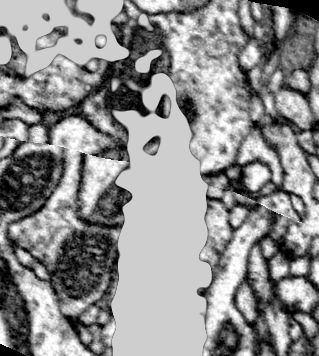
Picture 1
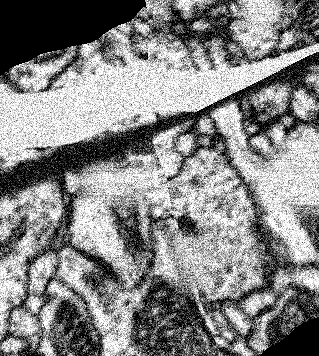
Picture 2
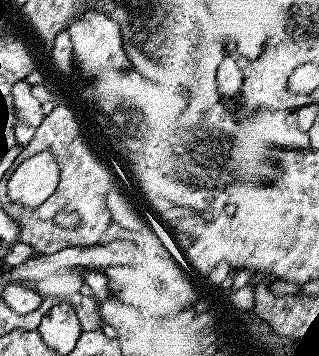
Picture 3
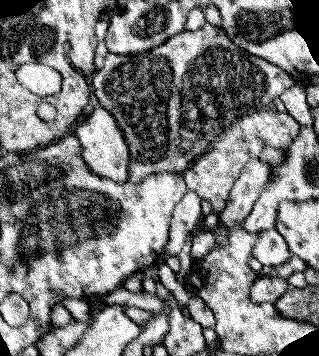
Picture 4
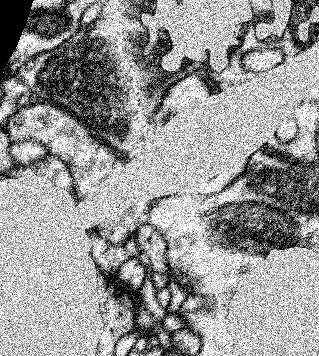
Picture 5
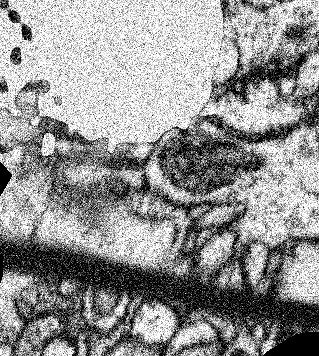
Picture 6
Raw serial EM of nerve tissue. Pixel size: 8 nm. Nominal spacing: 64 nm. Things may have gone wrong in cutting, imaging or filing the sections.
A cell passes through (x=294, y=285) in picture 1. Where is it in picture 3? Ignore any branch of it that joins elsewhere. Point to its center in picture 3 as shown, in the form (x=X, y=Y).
(x=61, y=329)

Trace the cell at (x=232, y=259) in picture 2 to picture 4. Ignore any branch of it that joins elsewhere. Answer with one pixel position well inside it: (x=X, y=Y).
(x=211, y=176)

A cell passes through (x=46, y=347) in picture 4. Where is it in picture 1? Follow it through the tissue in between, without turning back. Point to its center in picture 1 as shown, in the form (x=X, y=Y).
(x=293, y=106)

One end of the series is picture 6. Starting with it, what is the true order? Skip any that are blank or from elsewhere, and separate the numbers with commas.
6, 3, 1, 2, 5, 4

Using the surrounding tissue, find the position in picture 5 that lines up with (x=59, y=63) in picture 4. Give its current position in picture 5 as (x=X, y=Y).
(x=248, y=44)

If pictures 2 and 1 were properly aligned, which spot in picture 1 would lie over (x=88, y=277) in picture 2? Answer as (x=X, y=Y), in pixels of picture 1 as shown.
(x=75, y=167)

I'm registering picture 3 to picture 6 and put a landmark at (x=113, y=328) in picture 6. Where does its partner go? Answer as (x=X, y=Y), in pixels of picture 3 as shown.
(x=25, y=314)

